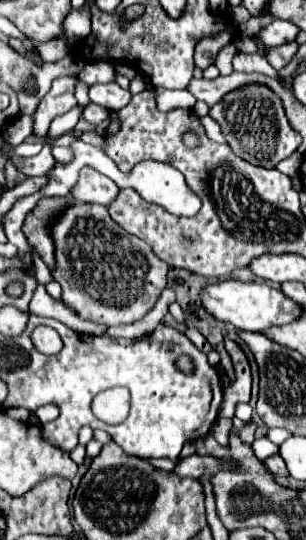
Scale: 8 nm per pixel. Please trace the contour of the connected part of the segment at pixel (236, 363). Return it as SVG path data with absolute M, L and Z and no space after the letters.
M225 340L225 348L227 348L231 360L233 360L235 382L231 382L225 388L223 404L221 404L219 414L223 418L233 418L235 416L235 404L249 402L249 396L251 396L251 368L249 368L247 356L243 354L243 350L233 340Z

